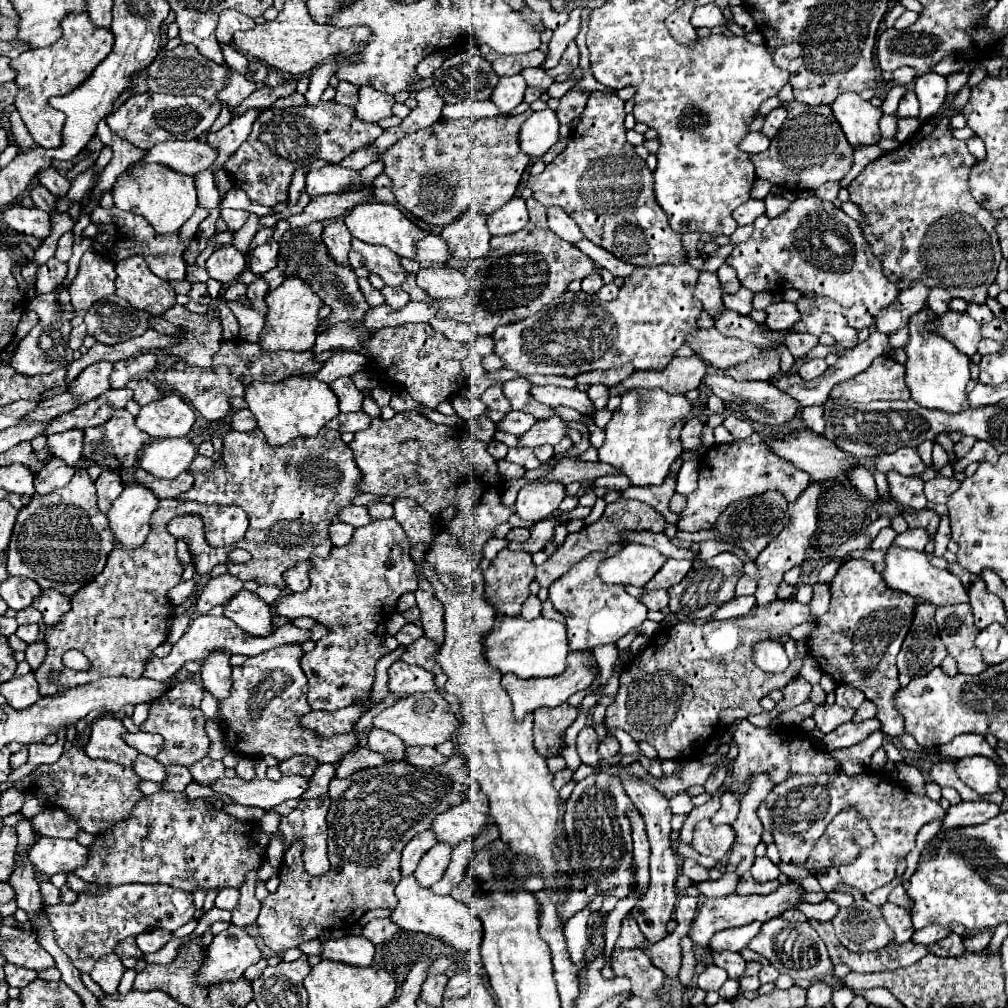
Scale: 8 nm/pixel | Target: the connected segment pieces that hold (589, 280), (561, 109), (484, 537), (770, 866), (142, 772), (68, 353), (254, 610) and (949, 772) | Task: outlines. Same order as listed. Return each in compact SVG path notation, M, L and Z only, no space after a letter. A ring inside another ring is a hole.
M599 273L585 277L585 279L583 279L583 285L581 285L581 289L583 289L585 293L589 293L589 295L595 295L601 287L603 287L603 279L601 279Z
M573 87L569 89L559 101L559 107L557 107L557 117L559 117L559 123L561 125L571 125L573 119L581 117L583 109L585 109L585 103L589 99L589 91L583 91L579 87Z
M405 411L393 419L373 419L369 429L357 431L355 441L349 445L359 471L363 473L359 493L391 495L415 499L431 515L439 515L449 505L457 507L449 531L473 549L473 557L461 549L431 545L427 561L437 569L441 581L453 589L457 575L470 577L473 569L479 569L483 558L483 547L499 523L505 523L515 509L501 505L503 481L497 475L497 461L487 453L487 443L475 439L471 433L463 433L463 427L435 425L419 413ZM463 525L475 525L479 533L465 535Z
M757 857L753 867L751 867L751 875L755 877L755 881L765 883L765 881L775 881L779 877L779 869L775 867L775 863L771 863L767 857Z
M139 755L133 763L133 771L137 773L137 777L141 777L141 781L161 783L165 779L165 767L161 767L161 763L157 763L153 757Z
M45 293L37 295L27 305L31 311L39 315L39 323L27 333L25 339L19 341L19 347L11 359L11 365L23 373L23 375L39 375L39 373L51 373L57 369L65 369L73 361L73 349L69 347L69 333L71 333L71 321L61 319L61 309L57 305L57 293Z
M241 589L227 605L225 617L231 619L245 633L265 637L271 633L271 607L257 595L247 589Z
M939 761L931 767L929 771L929 779L933 783L937 783L939 787L953 787L959 791L959 795L963 797L963 801L981 801L990 800L990 795L979 795L973 789L969 789L955 773L955 763L953 761Z

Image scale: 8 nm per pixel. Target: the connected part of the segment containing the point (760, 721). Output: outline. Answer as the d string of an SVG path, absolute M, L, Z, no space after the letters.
M776 708L769 712L762 712L762 714L749 716L748 720L753 721L753 724L757 727L767 727L769 726L770 722L775 719L779 715L779 712Z

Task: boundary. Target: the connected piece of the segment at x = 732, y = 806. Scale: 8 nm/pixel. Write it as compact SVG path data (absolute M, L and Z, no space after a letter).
M725 793L721 795L721 809L711 817L713 825L717 823L733 823L739 813L739 797L735 793Z

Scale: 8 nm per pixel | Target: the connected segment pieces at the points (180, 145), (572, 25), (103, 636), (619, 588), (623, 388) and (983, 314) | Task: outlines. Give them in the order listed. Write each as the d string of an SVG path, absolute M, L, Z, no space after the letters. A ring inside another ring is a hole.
M165 141L149 149L143 161L161 163L179 171L183 175L197 175L213 165L217 159L217 149L203 141Z
M573 9L569 21L567 21L565 25L561 25L559 29L553 31L553 37L551 37L551 41L549 41L549 51L547 51L547 59L545 59L545 63L543 63L543 69L555 67L555 65L559 63L563 51L567 49L567 43L577 37L577 33L579 33L579 23L581 23L579 15L581 15L581 9Z
M176 498L160 500L155 513L153 513L153 517L151 517L151 533L149 533L145 545L141 549L137 549L137 551L131 551L131 553L115 551L113 549L105 569L93 581L89 581L89 585L83 585L81 591L77 591L71 597L71 611L65 613L65 617L61 617L61 621L55 627L47 625L45 637L43 637L43 641L47 643L47 655L45 655L45 661L41 663L41 667L35 671L35 677L39 681L39 689L41 689L43 697L49 697L49 695L55 695L61 689L69 689L69 687L75 687L75 685L91 683L103 677L122 675L139 677L143 673L145 663L149 659L153 659L153 649L167 639L167 633L165 633L167 631L167 619L165 617L171 611L171 603L167 599L167 591L173 589L179 583L181 573L183 573L183 567L179 565L177 553L175 553L175 543L177 541L175 541L175 537L171 537L167 533L167 525L169 525L169 521L173 517L189 513L195 513L195 515L199 515L203 519L205 541L211 547L225 547L225 545L237 543L245 535L247 525L249 525L247 513L243 509L239 509L239 507L207 505L197 501L182 502ZM69 649L77 649L77 651L85 653L85 657L89 659L91 667L94 667L93 671L91 669L87 672L73 671L73 669L65 667L61 657ZM51 669L61 669L61 679L57 683L49 683L47 681L47 675L49 675Z
M613 545L605 553L589 555L587 559L573 565L569 573L565 573L561 579L557 579L549 587L549 601L561 615L565 615L569 649L573 651L585 651L597 645L615 643L623 635L627 635L631 629L639 627L647 617L647 607L641 605L639 599L631 597L623 585L605 585L597 581L597 565L605 557L615 555L619 549L621 545Z
M691 355L691 357L675 357L663 371L655 369L645 369L641 373L633 371L633 375L625 381L621 381L615 387L609 387L609 397L611 395L623 395L633 389L667 389L667 393L673 395L685 395L691 389L697 389L701 379L705 377L707 365L701 357Z
M969 305L969 317L973 317L977 323L985 323L993 319L993 313L987 305Z

